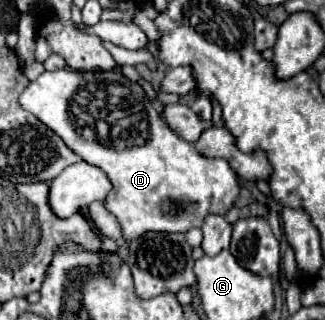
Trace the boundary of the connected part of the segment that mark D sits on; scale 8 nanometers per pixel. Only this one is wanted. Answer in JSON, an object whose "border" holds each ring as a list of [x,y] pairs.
{"border":[[[117,70],[43,72],[23,90],[19,104],[51,128],[81,160],[107,174],[113,188],[103,206],[119,220],[125,240],[135,240],[145,232],[201,228],[207,214],[225,214],[239,196],[237,174],[229,162],[201,156],[191,142],[165,124],[143,88]]]}

